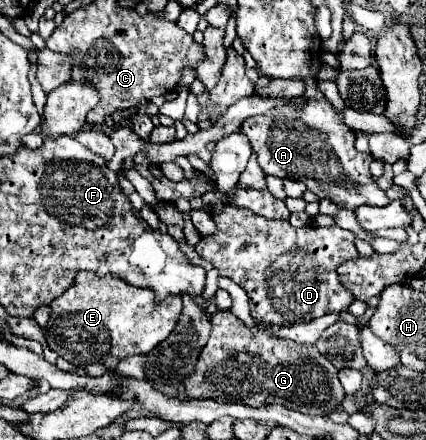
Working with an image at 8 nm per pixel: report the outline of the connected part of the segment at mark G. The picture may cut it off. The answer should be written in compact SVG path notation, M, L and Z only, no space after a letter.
M218 310L210 322L212 334L198 356L198 366L182 382L186 398L212 398L216 402L242 402L248 406L282 404L310 416L328 416L346 398L338 370L326 356L318 354L316 346L274 336L264 328L252 332L230 310Z

